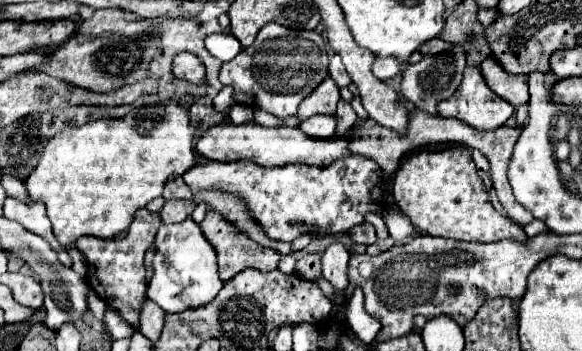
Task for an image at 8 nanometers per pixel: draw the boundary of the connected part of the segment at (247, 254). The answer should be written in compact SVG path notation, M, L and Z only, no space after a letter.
M208 210L206 212L206 218L202 220L200 224L204 236L210 240L210 244L214 246L216 254L218 254L218 266L220 266L220 278L226 282L230 280L232 276L236 276L238 272L242 272L244 268L258 268L258 270L276 270L278 268L278 262L282 258L280 252L276 250L270 250L270 248L264 248L256 242L252 242L244 232L240 232L230 220L226 220L218 210Z

